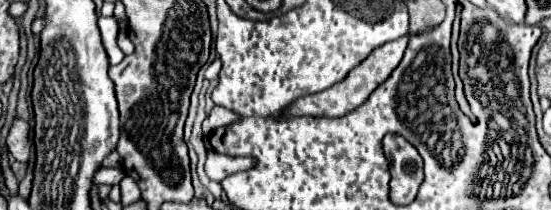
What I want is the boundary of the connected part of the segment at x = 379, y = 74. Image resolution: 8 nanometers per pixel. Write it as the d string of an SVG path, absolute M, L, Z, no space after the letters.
M405 37L397 39L397 41L389 41L389 43L381 45L381 47L377 47L357 69L351 71L351 75L345 81L341 81L341 83L337 83L337 85L333 85L333 87L329 87L329 89L325 89L321 93L295 99L283 111L283 115L285 117L301 117L301 115L309 115L309 117L343 117L343 115L351 113L353 109L363 105L367 101L367 97L393 73L393 69L403 59L405 47L407 47L407 39Z

